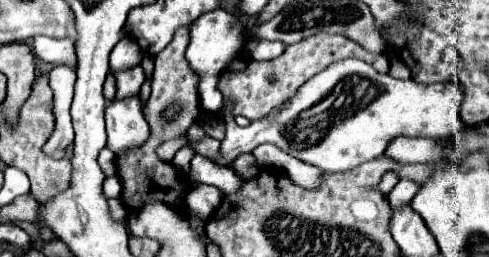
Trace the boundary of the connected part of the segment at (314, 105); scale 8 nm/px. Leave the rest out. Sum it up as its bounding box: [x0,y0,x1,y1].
[219,59,465,171]

